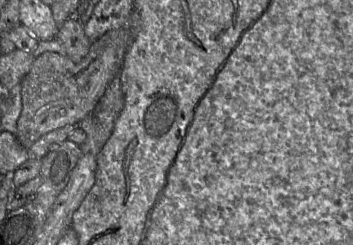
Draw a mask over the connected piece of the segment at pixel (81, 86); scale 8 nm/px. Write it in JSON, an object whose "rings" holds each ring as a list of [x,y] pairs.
{"rings":[[[128,27],[110,30],[91,44],[88,54],[79,62],[73,62],[67,55],[44,52],[33,61],[30,71],[21,82],[22,112],[17,122],[16,137],[29,149],[42,136],[66,125],[81,122],[90,114],[104,95],[113,79],[119,76],[130,40]]]}

